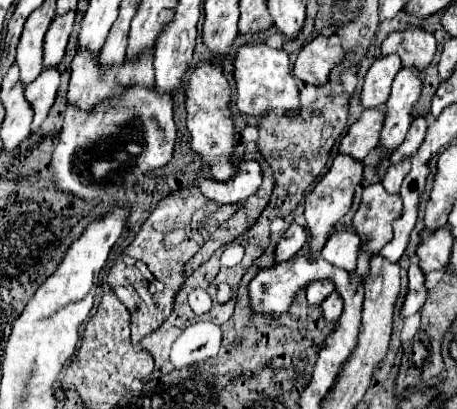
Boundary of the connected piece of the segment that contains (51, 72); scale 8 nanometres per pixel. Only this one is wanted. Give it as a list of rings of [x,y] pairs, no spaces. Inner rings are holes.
[[[56,67],[44,69],[32,83],[26,85],[26,99],[30,101],[30,105],[36,113],[34,121],[32,121],[32,131],[36,131],[42,125],[42,121],[46,119],[46,115],[54,103],[58,85],[60,85],[60,71]]]

